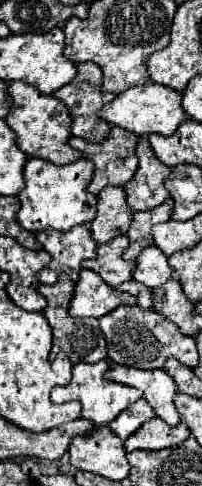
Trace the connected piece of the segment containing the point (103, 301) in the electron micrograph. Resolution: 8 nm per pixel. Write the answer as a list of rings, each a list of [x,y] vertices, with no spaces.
[[[83,268],[69,314],[79,318],[101,318],[121,304],[137,304],[137,296],[109,286],[97,272]]]

